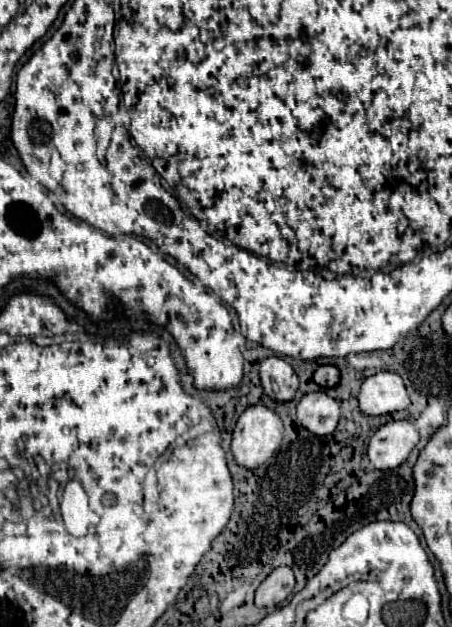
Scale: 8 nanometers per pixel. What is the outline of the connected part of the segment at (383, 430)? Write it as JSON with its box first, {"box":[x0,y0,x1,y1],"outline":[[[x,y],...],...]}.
{"box":[368,420,418,468],"outline":[[[394,420],[380,426],[368,444],[370,462],[380,468],[400,466],[418,444],[418,430],[410,420]]]}

